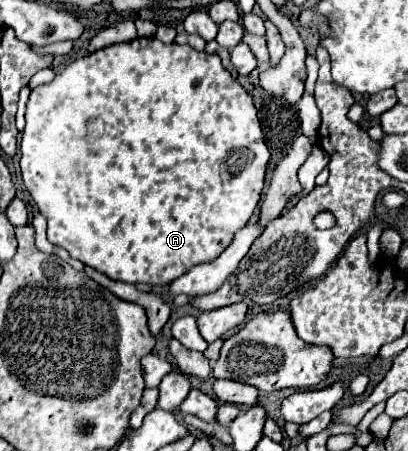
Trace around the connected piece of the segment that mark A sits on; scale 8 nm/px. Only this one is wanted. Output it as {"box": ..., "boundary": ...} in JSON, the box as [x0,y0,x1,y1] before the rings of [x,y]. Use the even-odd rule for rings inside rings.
{"box":[20,37,270,285],"boundary":[[[156,37],[134,39],[130,43],[116,43],[106,49],[94,51],[82,59],[66,65],[52,83],[32,89],[28,109],[26,109],[26,129],[20,141],[20,169],[22,181],[36,201],[40,213],[48,221],[48,241],[64,247],[74,259],[84,265],[104,273],[114,281],[124,283],[150,283],[168,285],[194,265],[214,261],[232,241],[234,233],[242,229],[258,201],[264,187],[266,165],[270,161],[270,151],[264,143],[264,133],[256,115],[256,107],[246,89],[224,69],[218,55],[200,53],[188,45],[162,43]]]}

